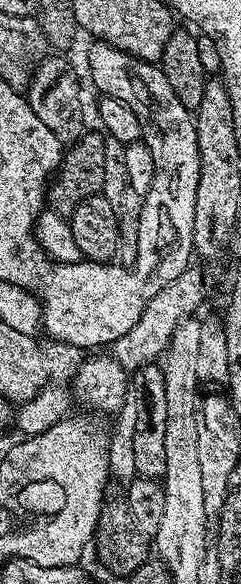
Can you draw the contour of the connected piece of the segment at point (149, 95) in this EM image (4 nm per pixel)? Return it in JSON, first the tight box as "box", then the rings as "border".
{"box":[87,41,201,302],"border":[[[94,41],[91,45],[93,46],[87,54],[87,64],[92,82],[104,97],[118,99],[121,103],[127,104],[131,112],[135,113],[141,128],[140,139],[149,147],[154,161],[155,175],[152,177],[151,188],[142,197],[136,259],[131,263],[131,270],[134,274],[141,274],[141,262],[149,266],[149,274],[141,274],[141,290],[145,290],[145,299],[149,302],[169,283],[177,280],[177,277],[192,265],[191,258],[195,256],[193,248],[195,197],[201,171],[196,121],[192,111],[189,111],[175,94],[174,88],[168,83],[167,76],[164,76],[160,65],[133,57],[106,42]]]}

